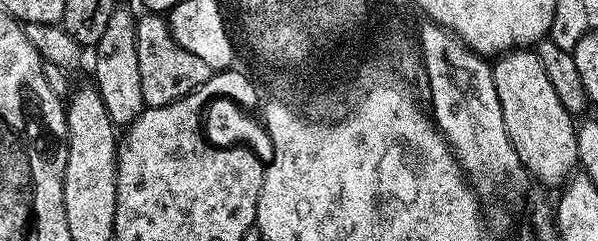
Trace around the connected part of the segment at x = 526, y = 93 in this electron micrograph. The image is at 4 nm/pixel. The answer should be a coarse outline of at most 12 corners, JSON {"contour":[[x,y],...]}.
{"contour":[[539,55],[492,77],[523,171],[563,185],[580,158],[573,113]]}

